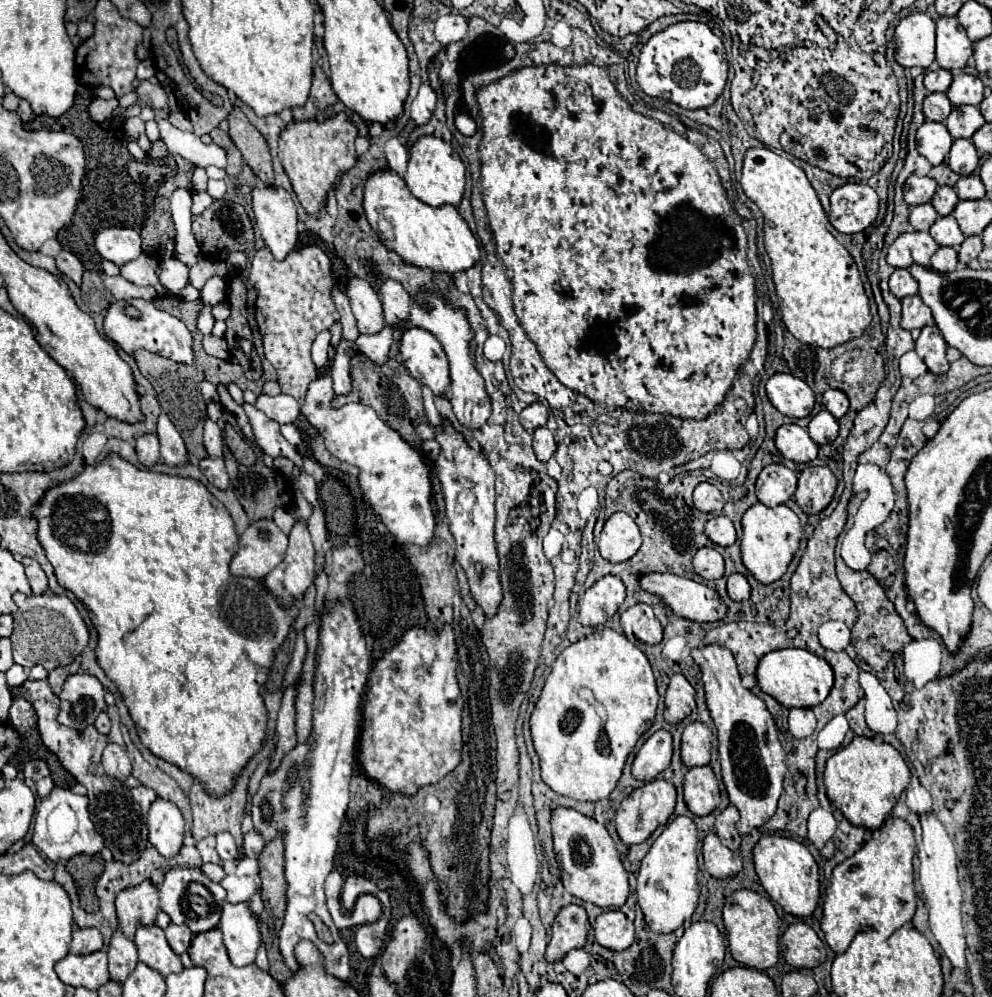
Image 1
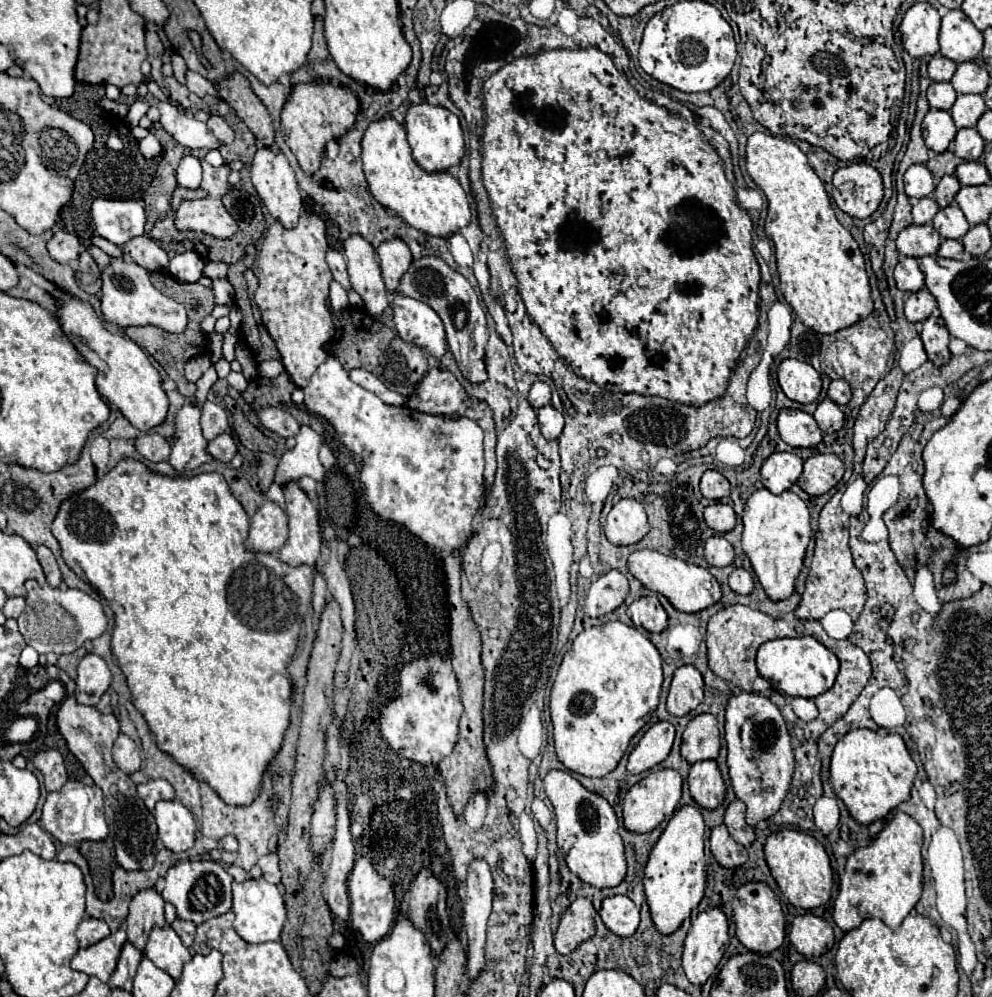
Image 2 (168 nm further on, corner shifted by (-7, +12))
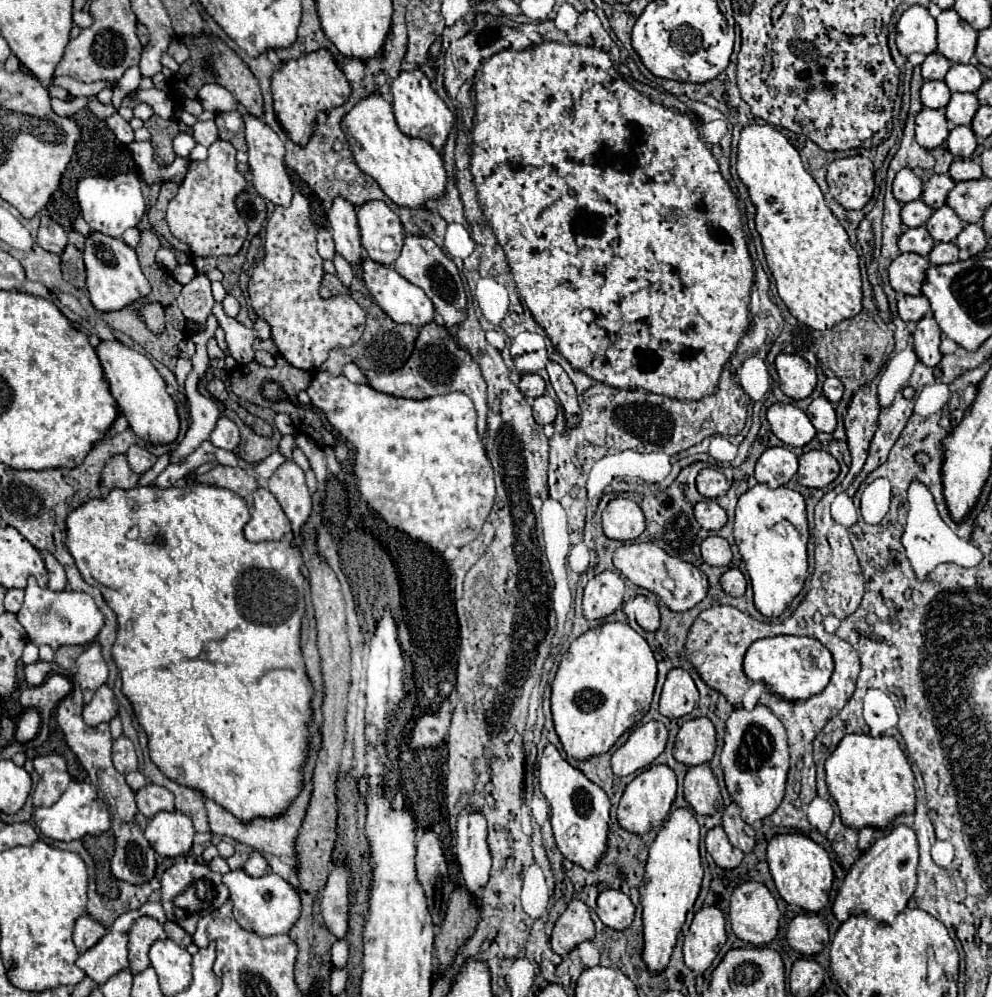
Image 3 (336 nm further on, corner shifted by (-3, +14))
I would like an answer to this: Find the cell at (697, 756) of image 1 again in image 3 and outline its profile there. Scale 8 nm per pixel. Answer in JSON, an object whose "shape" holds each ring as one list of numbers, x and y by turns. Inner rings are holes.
{"shape":[[694,718,680,726,674,742,674,758,684,766,708,764,716,750,714,724,708,718]]}

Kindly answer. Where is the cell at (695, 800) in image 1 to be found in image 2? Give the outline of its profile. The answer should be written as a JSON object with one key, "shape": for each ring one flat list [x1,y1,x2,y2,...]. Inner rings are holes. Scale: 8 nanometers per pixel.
{"shape":[[702,760,702,762,692,764,688,784,690,784,692,798,702,808,714,810,716,806,722,804,726,784,724,784,722,774,720,774,720,770,718,770,714,760]]}

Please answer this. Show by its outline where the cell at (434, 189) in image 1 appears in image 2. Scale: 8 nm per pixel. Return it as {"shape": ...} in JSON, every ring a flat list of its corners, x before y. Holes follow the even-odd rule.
{"shape":[[426,102,412,104,406,114,406,136,412,148,414,160,426,172,448,172,454,166,460,166,464,156,464,134,460,128,458,116,440,106,430,106]]}

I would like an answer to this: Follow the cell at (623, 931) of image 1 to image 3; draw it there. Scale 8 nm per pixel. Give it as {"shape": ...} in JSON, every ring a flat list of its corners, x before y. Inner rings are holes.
{"shape":[[604,890,598,896,596,914,606,926,614,930,626,930,634,920,634,904,624,892]]}

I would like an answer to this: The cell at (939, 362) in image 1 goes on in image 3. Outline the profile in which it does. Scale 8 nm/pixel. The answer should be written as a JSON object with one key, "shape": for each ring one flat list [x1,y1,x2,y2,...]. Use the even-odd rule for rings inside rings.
{"shape":[[926,314,918,322,912,338,914,338,914,352,916,352,918,360,926,366,936,366,940,362,942,354,938,350,938,346,940,346,940,328,938,328,932,314]]}

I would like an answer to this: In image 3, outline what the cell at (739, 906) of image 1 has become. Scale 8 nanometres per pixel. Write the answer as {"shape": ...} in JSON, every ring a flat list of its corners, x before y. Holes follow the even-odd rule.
{"shape":[[744,882,734,890,728,916,732,932,748,944,768,944,778,934,778,904,760,882]]}

